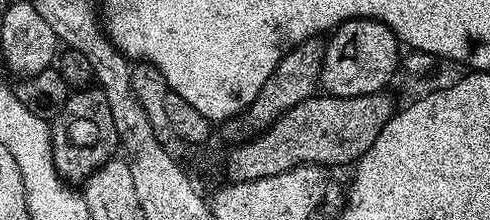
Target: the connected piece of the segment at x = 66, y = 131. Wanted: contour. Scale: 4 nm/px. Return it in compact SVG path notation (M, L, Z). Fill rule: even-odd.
M91 86L71 91L70 97L66 99L64 110L60 110L60 114L54 117L50 124L50 137L56 170L61 174L62 179L71 185L81 185L99 166L111 159L119 145L111 107L108 106L108 99L105 98L102 89L98 86Z

